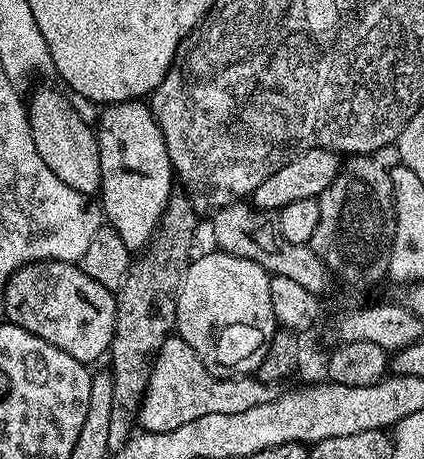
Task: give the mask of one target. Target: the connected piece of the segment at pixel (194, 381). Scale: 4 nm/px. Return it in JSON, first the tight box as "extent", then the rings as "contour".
{"extent":[138,335,278,432],"contour":[[[178,335],[167,337],[152,362],[152,374],[140,400],[138,425],[143,432],[170,432],[199,419],[202,415],[238,414],[250,407],[262,407],[278,396],[277,390],[259,376],[215,377],[194,355],[194,347]]]}

